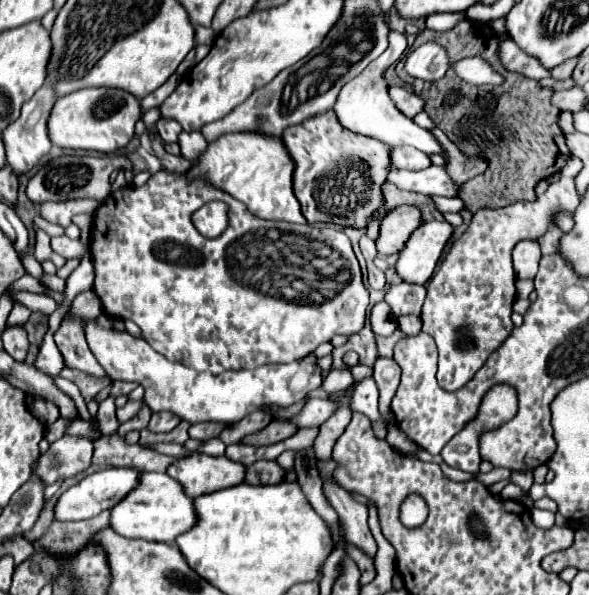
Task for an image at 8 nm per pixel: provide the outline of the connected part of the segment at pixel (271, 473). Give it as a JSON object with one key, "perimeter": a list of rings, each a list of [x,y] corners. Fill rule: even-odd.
{"perimeter":[[[259,460],[245,468],[245,480],[247,484],[279,484],[285,476],[285,470],[277,462]]]}

